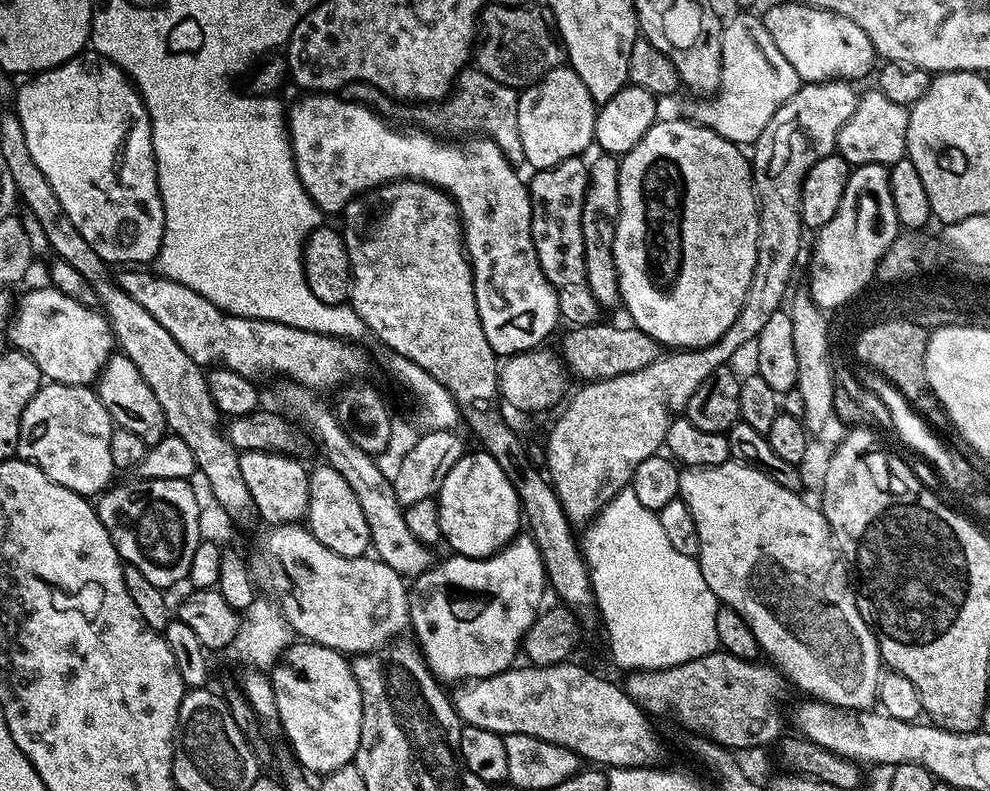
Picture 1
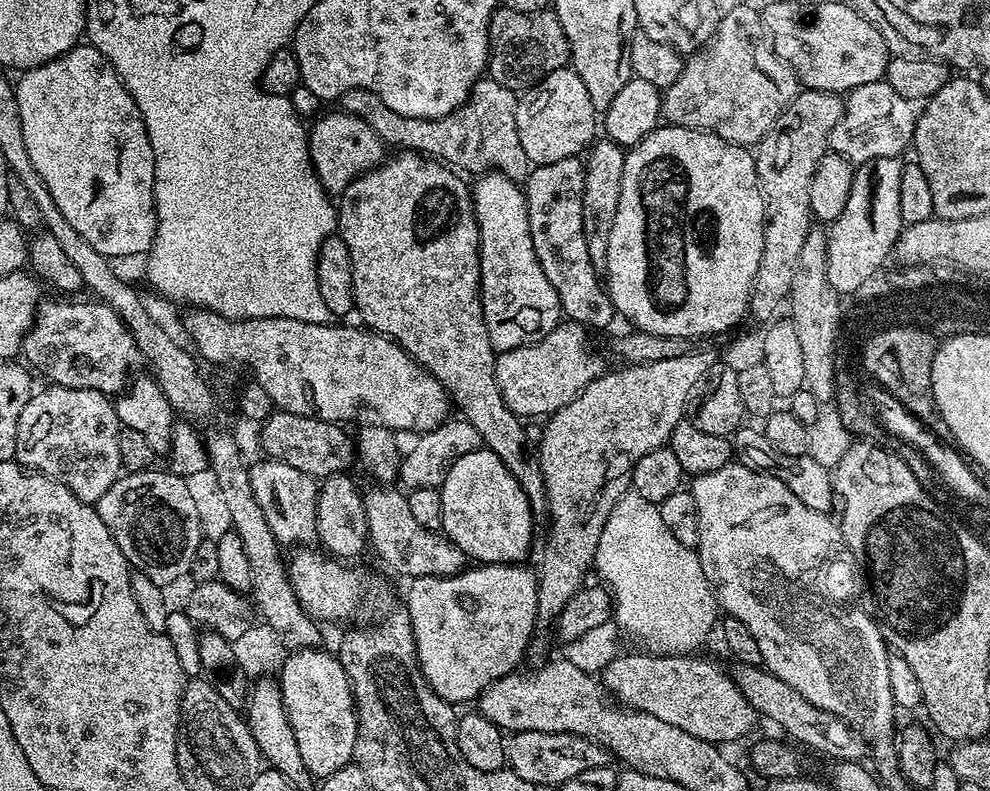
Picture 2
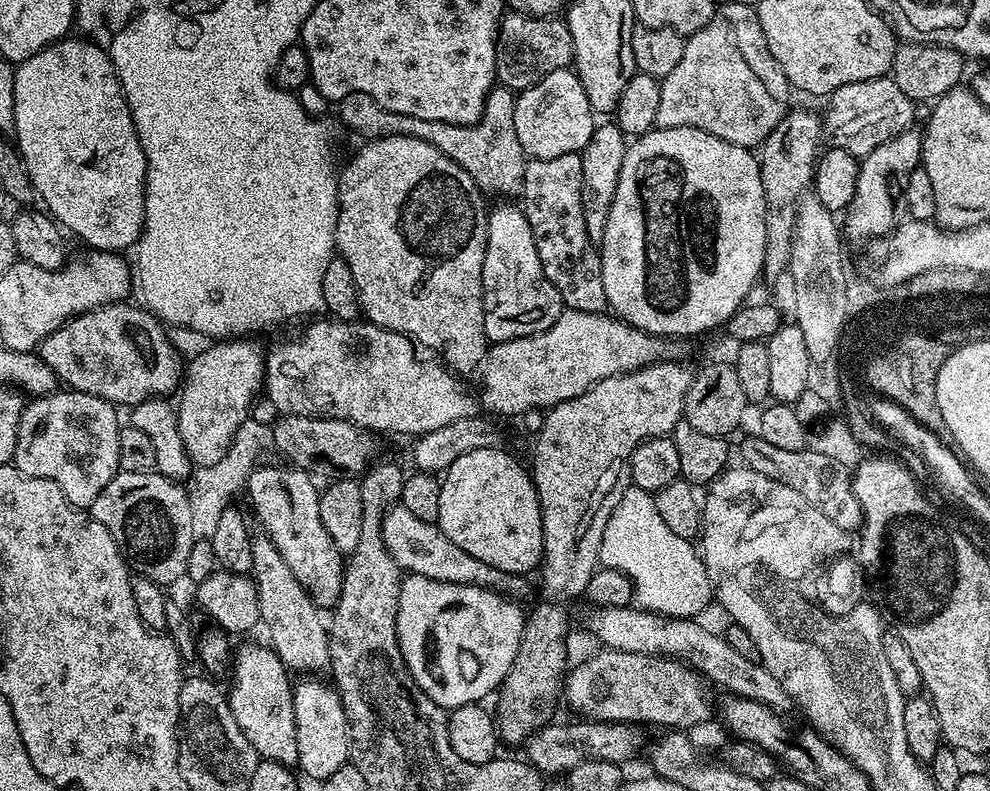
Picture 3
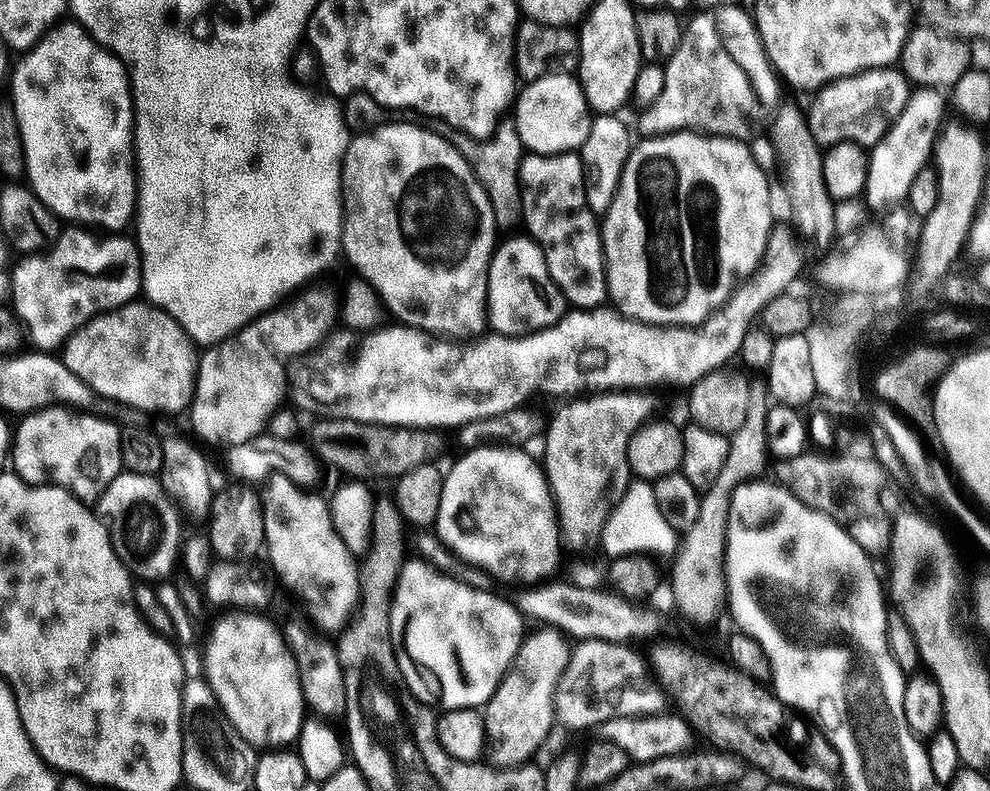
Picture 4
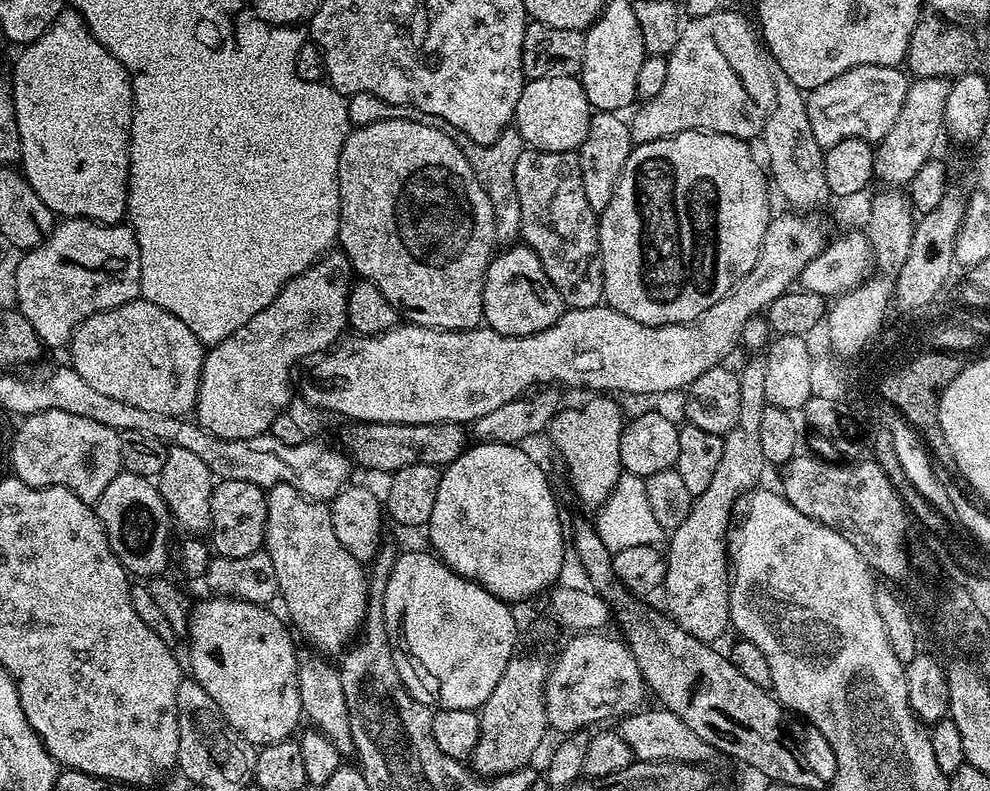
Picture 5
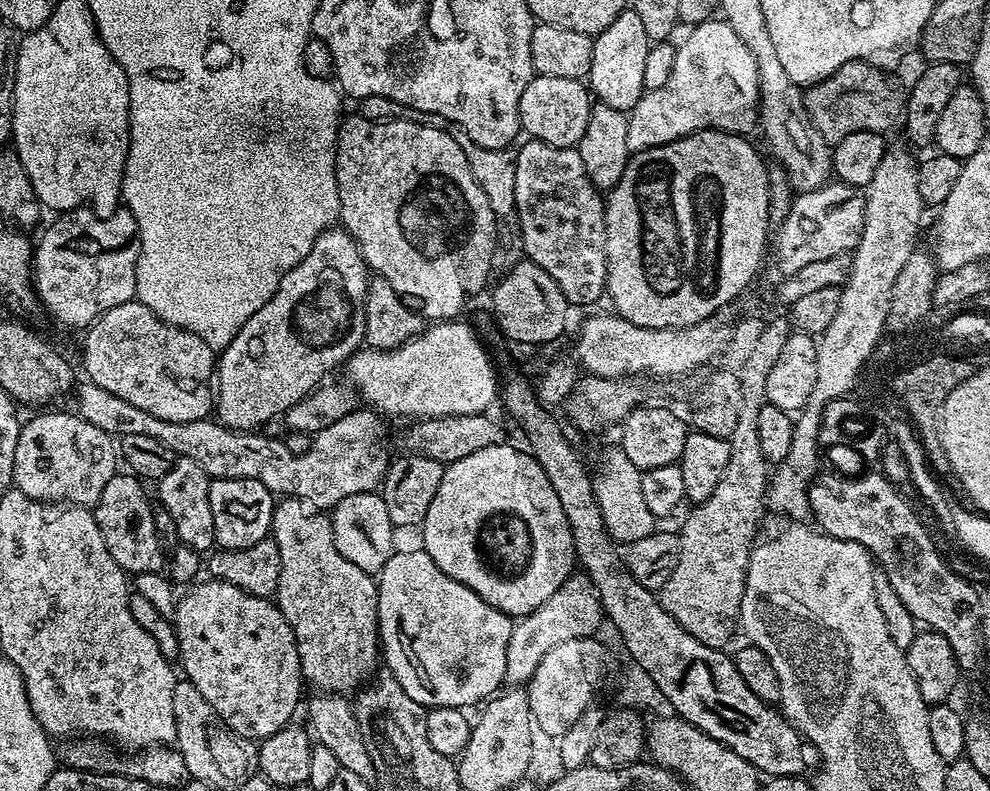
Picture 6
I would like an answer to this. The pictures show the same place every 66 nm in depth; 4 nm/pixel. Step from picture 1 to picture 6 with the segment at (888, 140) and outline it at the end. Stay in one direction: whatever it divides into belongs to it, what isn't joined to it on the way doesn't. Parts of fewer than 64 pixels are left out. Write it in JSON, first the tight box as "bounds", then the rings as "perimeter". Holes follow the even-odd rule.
{"bounds":[804,60,906,146],"perimeter":[[[851,60],[834,70],[830,78],[811,85],[804,92],[804,105],[818,134],[822,134],[829,146],[835,146],[846,138],[846,134],[854,134],[858,130],[887,133],[887,128],[901,119],[906,107],[906,88],[891,71]]]}

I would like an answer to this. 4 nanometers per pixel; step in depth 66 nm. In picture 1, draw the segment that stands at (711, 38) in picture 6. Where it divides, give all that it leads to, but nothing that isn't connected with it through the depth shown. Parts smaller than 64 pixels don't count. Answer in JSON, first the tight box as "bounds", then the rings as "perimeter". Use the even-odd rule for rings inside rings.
{"bounds":[687,11,802,146],"perimeter":[[[741,11],[740,16],[729,19],[723,25],[720,37],[720,86],[711,98],[697,99],[700,101],[690,105],[689,113],[687,112],[693,124],[700,124],[704,128],[714,130],[731,144],[741,146],[755,145],[762,130],[770,126],[770,118],[778,114],[780,107],[799,90],[802,83],[794,66],[790,66],[790,62],[782,58],[782,50],[774,46],[774,38],[770,38],[763,19],[759,15],[754,15],[751,11]]]}

